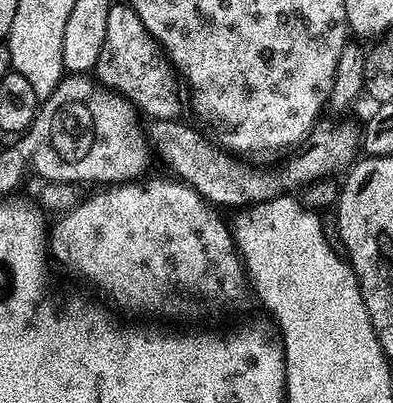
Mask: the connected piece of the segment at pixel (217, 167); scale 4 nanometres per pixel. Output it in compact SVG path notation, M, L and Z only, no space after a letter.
M185 120L154 121L149 126L149 137L156 146L156 153L170 164L175 178L191 185L204 200L215 207L234 205L242 207L247 203L271 201L273 197L289 194L290 189L301 190L316 181L333 178L334 173L341 174L349 170L360 153L360 129L350 121L319 120L310 130L306 140L301 142L299 153L291 152L279 169L257 169L254 165L245 165L241 156L227 151L221 144L213 145L202 138L198 129L185 125Z

